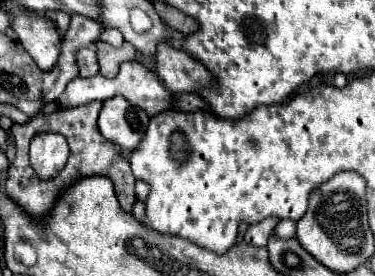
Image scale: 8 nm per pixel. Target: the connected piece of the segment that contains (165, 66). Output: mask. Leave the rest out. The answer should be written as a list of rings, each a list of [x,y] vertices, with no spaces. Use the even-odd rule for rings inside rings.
[[[165,42],[157,46],[155,66],[157,76],[167,84],[165,88],[169,92],[195,92],[199,86],[213,82],[205,66],[195,62],[187,52],[181,52]]]

